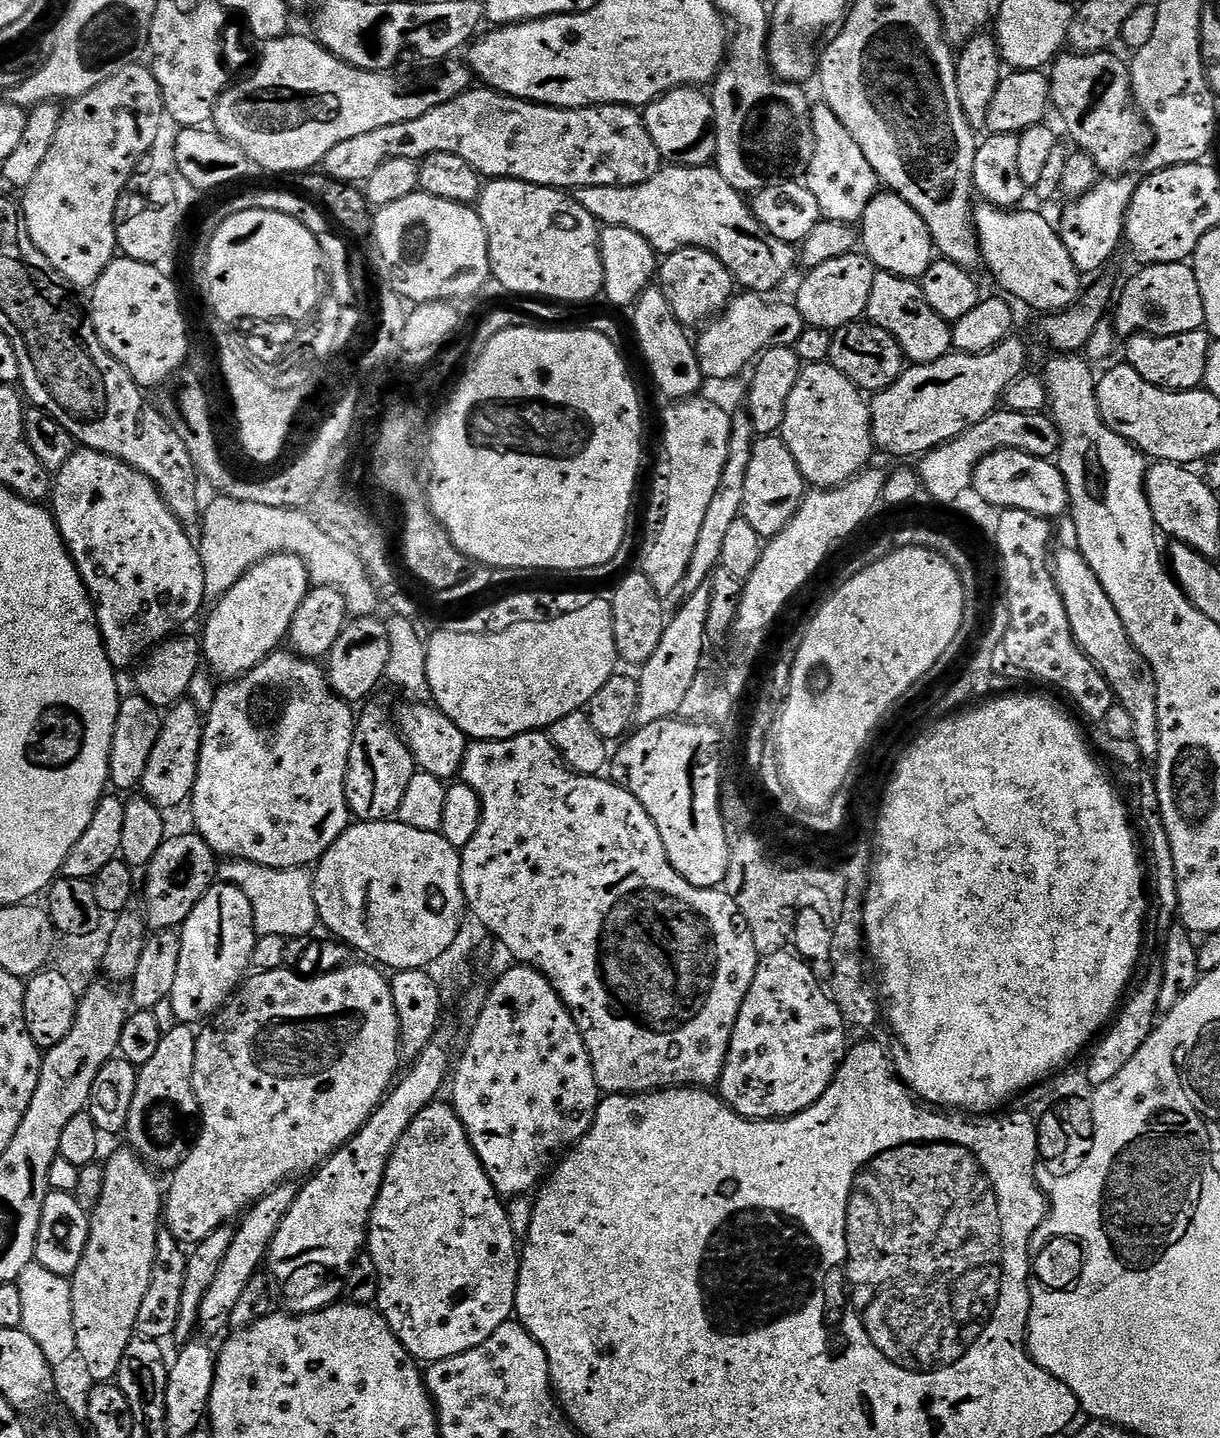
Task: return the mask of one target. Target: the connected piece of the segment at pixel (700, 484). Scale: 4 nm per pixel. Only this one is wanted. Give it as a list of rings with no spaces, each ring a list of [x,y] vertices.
[[[697,394],[688,400],[669,403],[669,408],[664,412],[664,453],[652,476],[652,497],[648,500],[648,533],[644,536],[644,553],[638,564],[639,571],[650,578],[650,586],[654,586],[654,590],[664,598],[679,589],[686,574],[686,566],[690,566],[690,557],[698,542],[698,529],[702,527],[702,517],[710,507],[710,498],[714,498],[714,490],[718,490],[718,478],[722,478],[730,446],[732,417],[729,409],[724,409],[712,400],[703,400],[702,397]]]

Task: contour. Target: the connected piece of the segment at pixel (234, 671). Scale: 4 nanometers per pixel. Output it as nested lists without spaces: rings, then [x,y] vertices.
[[[285,551],[266,557],[262,562],[255,564],[241,580],[234,582],[232,589],[221,600],[211,605],[212,613],[204,624],[202,656],[213,677],[224,676],[225,681],[234,680],[277,651],[283,645],[280,643],[285,643],[294,614],[298,606],[302,606],[302,598],[306,598],[309,587],[308,567],[304,565],[302,558]]]

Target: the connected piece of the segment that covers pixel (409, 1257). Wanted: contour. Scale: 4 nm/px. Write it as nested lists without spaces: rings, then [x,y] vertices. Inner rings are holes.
[[[433,1102],[410,1122],[406,1134],[390,1154],[390,1162],[386,1166],[384,1181],[380,1187],[378,1198],[372,1207],[372,1217],[368,1220],[368,1235],[366,1237],[366,1252],[372,1257],[374,1266],[378,1266],[378,1298],[375,1307],[386,1318],[392,1333],[406,1346],[408,1355],[417,1362],[435,1362],[445,1360],[458,1354],[466,1354],[466,1350],[474,1350],[498,1330],[498,1326],[505,1324],[507,1320],[513,1319],[516,1311],[516,1283],[520,1273],[520,1252],[518,1251],[518,1237],[514,1230],[510,1230],[510,1218],[505,1201],[494,1190],[462,1122],[456,1111],[452,1109],[451,1103]]]

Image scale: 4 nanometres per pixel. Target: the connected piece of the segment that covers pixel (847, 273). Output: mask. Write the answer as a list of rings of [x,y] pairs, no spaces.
[[[859,251],[850,252],[842,258],[822,262],[822,266],[807,269],[804,281],[796,292],[794,303],[802,314],[805,325],[810,328],[838,329],[861,319],[867,313],[870,290],[874,290],[874,278],[878,269],[867,256]]]

